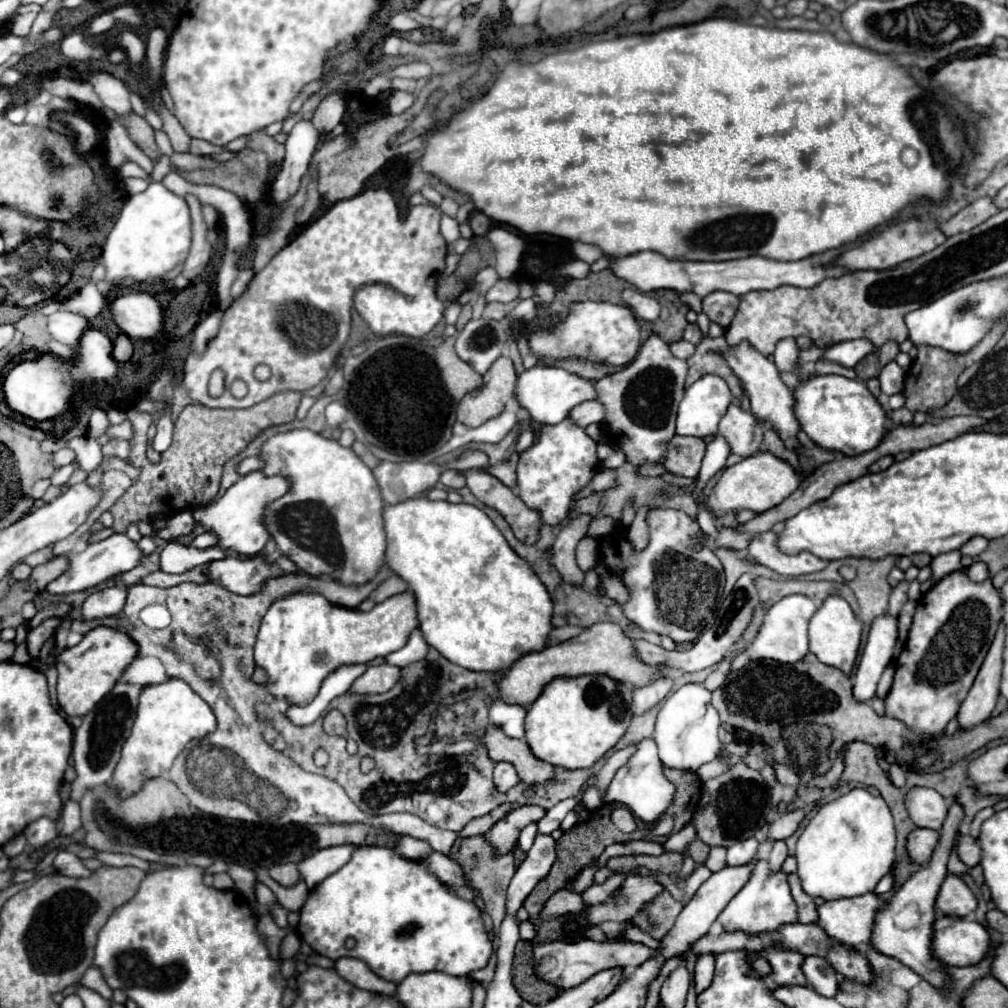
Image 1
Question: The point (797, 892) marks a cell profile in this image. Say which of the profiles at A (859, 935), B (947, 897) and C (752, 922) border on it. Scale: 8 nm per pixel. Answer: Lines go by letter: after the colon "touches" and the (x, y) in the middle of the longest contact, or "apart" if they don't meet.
A: touches (817, 914)
B: apart
C: touches (792, 897)

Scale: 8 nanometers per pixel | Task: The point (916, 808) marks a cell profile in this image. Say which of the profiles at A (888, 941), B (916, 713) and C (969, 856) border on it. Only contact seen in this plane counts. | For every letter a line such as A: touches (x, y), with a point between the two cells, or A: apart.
A: touches (945, 817)
B: apart
C: apart

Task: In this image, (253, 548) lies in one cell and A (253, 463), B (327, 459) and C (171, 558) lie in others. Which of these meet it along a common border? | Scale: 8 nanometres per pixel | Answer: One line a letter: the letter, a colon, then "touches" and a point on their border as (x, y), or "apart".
A: touches (250, 472)
B: touches (272, 498)
C: touches (222, 549)

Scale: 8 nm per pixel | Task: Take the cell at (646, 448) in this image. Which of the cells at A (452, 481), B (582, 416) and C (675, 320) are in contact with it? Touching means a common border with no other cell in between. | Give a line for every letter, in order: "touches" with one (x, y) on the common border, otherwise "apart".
A: apart
B: touches (602, 407)
C: touches (658, 337)

